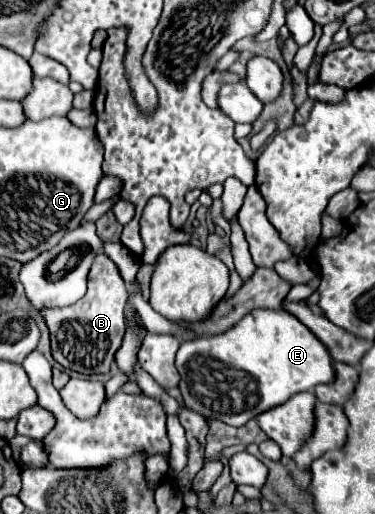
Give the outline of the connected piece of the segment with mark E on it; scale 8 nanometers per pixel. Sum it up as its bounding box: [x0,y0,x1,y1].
[178,309,336,427]

